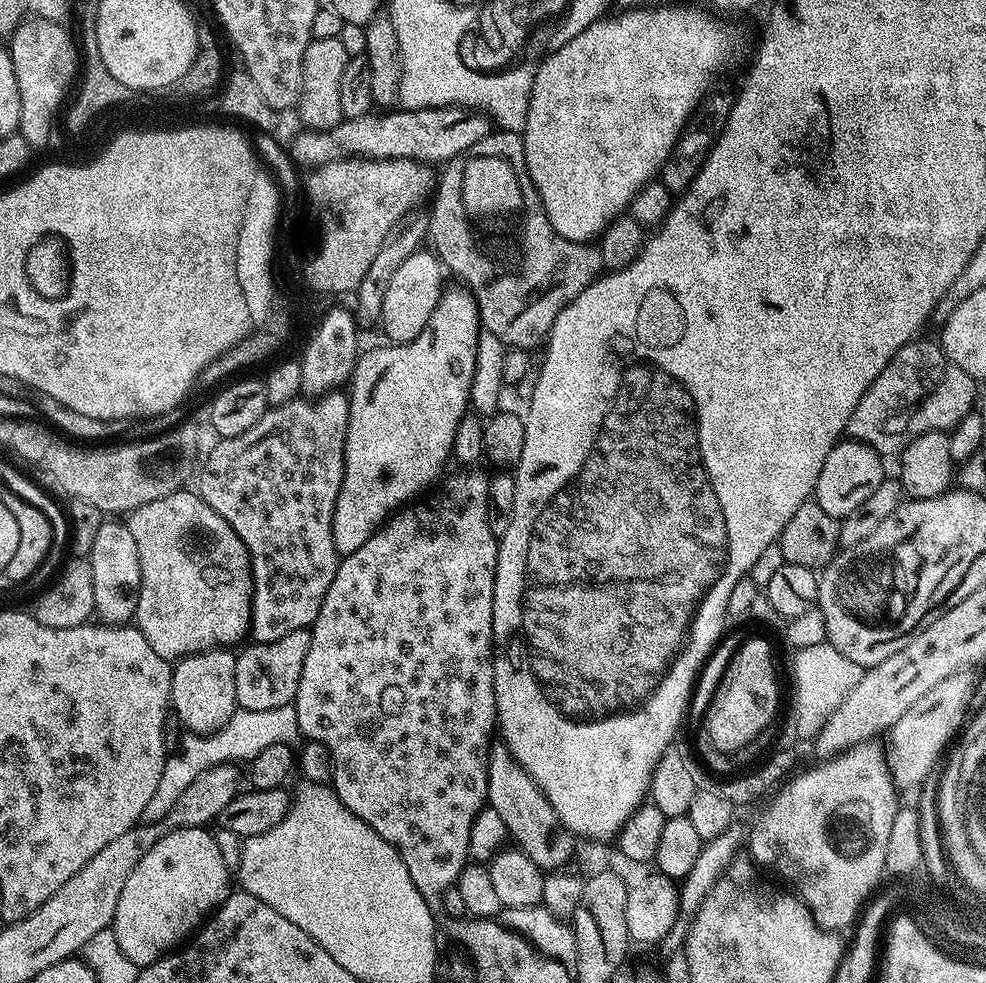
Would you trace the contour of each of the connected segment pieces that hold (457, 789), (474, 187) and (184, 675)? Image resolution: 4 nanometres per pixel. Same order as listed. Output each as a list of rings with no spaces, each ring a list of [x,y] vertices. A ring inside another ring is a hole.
[[[476,470],[465,471],[468,472],[465,476],[460,476],[457,480],[450,481],[441,492],[433,491],[427,497],[429,500],[425,504],[412,502],[407,506],[401,507],[399,510],[393,511],[391,517],[381,524],[379,530],[366,542],[362,542],[362,546],[358,546],[358,550],[354,550],[354,554],[350,554],[341,559],[338,570],[334,574],[334,582],[330,582],[330,590],[326,590],[326,598],[322,598],[322,610],[318,610],[318,618],[310,629],[312,633],[310,650],[306,654],[306,662],[302,662],[302,678],[298,682],[298,694],[294,701],[294,707],[298,714],[298,726],[300,727],[301,737],[313,740],[314,742],[322,742],[322,746],[326,746],[330,750],[330,758],[332,759],[332,778],[330,784],[338,794],[340,801],[362,822],[366,822],[366,826],[373,828],[382,839],[390,842],[390,846],[394,846],[398,850],[402,862],[406,862],[406,870],[410,870],[410,879],[414,882],[414,886],[418,886],[418,894],[422,894],[422,898],[426,898],[426,902],[434,910],[440,908],[440,894],[442,891],[442,883],[440,884],[440,864],[463,866],[469,863],[468,843],[470,842],[470,826],[474,824],[474,818],[488,802],[488,749],[494,743],[492,732],[494,736],[498,728],[496,695],[494,694],[494,674],[492,673],[492,587],[496,581],[496,563],[498,562],[500,545],[498,543],[498,537],[493,534],[488,525],[489,477],[487,475],[479,476],[474,471]]]
[[[493,130],[489,132],[482,142],[474,142],[468,151],[462,155],[456,155],[447,163],[443,169],[444,177],[437,179],[436,187],[432,196],[434,202],[431,210],[428,210],[428,238],[441,263],[466,284],[467,291],[472,293],[476,299],[476,305],[480,311],[480,322],[485,333],[496,335],[505,346],[522,348],[525,350],[539,349],[545,343],[546,337],[552,331],[552,324],[558,318],[560,309],[569,304],[576,295],[581,292],[587,284],[592,283],[601,275],[602,265],[600,263],[600,249],[597,245],[587,241],[578,241],[562,237],[553,228],[549,216],[545,214],[544,204],[541,202],[540,194],[534,187],[532,179],[529,178],[528,167],[525,164],[525,148],[523,137],[516,132]]]
[[[227,647],[207,648],[205,652],[196,652],[193,656],[181,656],[175,661],[172,670],[172,699],[171,711],[185,724],[189,733],[198,736],[208,736],[212,732],[222,730],[226,722],[230,722],[232,715],[238,711],[236,695],[234,694],[234,666],[236,652]]]

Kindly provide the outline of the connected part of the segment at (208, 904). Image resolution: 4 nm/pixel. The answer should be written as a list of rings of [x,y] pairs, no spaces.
[[[207,827],[176,828],[175,831],[166,833],[161,840],[154,842],[154,846],[150,846],[150,850],[146,850],[146,854],[142,854],[142,862],[138,862],[138,866],[134,866],[130,878],[126,878],[126,886],[122,886],[122,894],[118,894],[118,906],[114,910],[114,918],[110,927],[112,933],[118,938],[118,946],[122,946],[122,954],[126,954],[126,958],[130,958],[130,962],[134,962],[137,966],[152,964],[161,956],[173,951],[181,942],[187,941],[211,917],[212,913],[223,904],[224,899],[228,896],[230,891],[230,885],[228,885],[230,870],[226,866],[226,862],[222,862],[222,853],[218,851],[218,842],[215,835],[208,831]]]

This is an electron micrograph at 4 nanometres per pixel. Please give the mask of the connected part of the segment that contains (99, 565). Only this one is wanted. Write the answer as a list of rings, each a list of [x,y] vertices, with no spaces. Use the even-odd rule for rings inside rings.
[[[108,518],[98,527],[93,550],[86,557],[92,567],[94,578],[95,615],[105,624],[124,626],[136,615],[140,593],[140,559],[138,546],[130,534],[127,523],[120,524],[116,518]]]

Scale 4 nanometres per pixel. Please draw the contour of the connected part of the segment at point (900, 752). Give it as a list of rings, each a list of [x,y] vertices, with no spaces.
[[[953,678],[938,682],[934,690],[922,694],[898,722],[894,722],[886,733],[886,761],[888,773],[897,789],[916,788],[932,772],[936,763],[941,763],[940,755],[944,747],[951,745],[957,739],[958,733],[965,727],[968,712],[968,684],[964,678]]]

